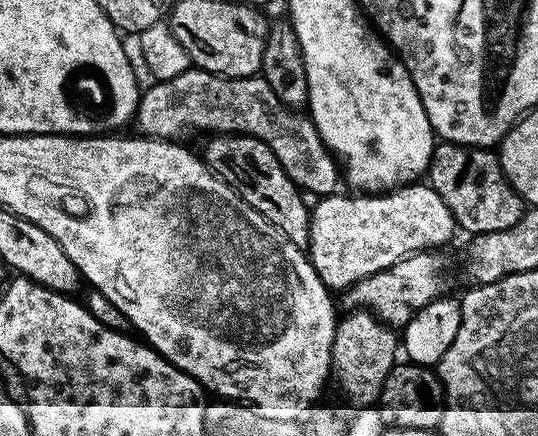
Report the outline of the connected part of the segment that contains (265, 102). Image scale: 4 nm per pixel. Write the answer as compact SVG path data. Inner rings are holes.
M190 69L179 73L179 77L152 85L154 87L144 88L137 103L135 124L142 136L177 141L188 131L249 135L270 147L288 177L302 192L310 191L313 197L324 197L338 190L337 182L342 182L343 172L333 152L319 137L312 119L286 107L265 79L225 79L209 71Z

